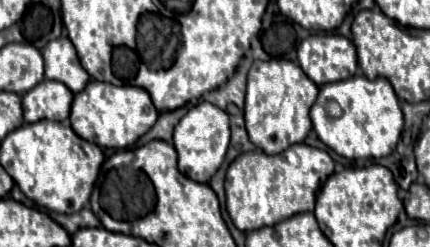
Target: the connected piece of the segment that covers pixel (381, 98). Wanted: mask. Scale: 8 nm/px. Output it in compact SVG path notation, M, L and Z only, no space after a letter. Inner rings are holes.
M354 75L342 81L322 85L318 101L310 109L310 117L314 131L318 133L318 139L346 159L372 159L390 155L398 145L404 125L400 101L390 81L386 81L386 77L368 79L364 75ZM328 101L336 101L344 113L340 117L328 115Z

